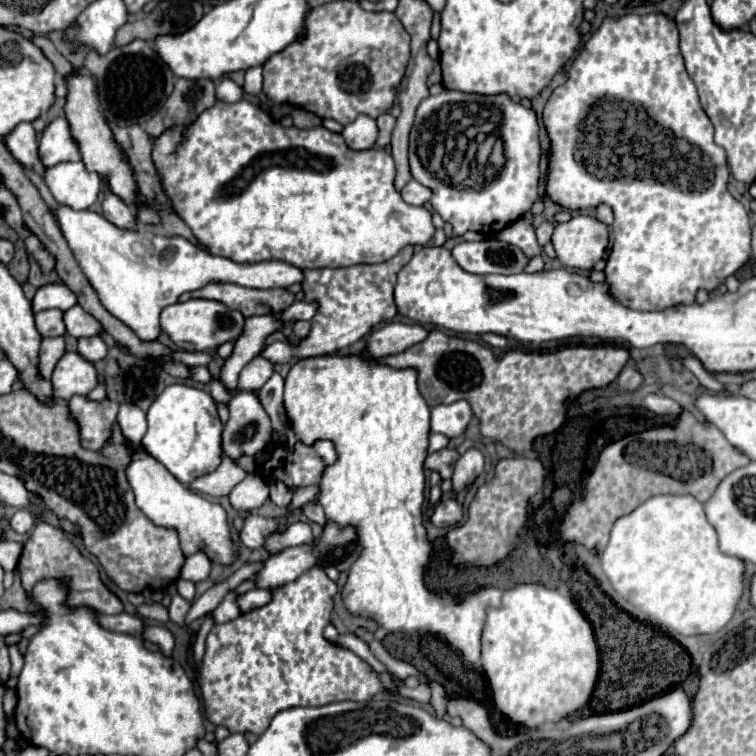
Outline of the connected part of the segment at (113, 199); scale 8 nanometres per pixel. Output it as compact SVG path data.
M102 185L102 189L104 189L104 203L102 203L102 207L104 207L104 217L110 221L110 223L114 223L116 227L120 227L120 229L130 229L130 231L136 231L136 211L132 209L132 207L128 207L120 197L116 197L116 195L112 195L108 189L106 189L106 185Z

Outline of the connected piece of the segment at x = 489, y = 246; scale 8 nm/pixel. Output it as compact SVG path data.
M484 239L478 243L460 241L452 249L452 257L464 271L474 275L516 275L524 273L528 265L528 257L520 247L498 239Z

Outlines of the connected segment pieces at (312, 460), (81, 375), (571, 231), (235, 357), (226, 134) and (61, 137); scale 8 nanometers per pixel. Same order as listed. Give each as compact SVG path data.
M272 431L272 437L270 441L266 443L264 447L264 453L268 453L268 459L262 461L258 465L258 473L268 481L282 481L286 487L290 489L298 489L298 487L308 487L308 485L318 485L322 481L322 475L326 471L326 467L334 465L336 459L338 459L338 453L336 453L336 447L332 441L328 439L320 439L320 441L314 441L312 445L306 445L302 441L296 441L294 445L294 451L286 445L286 443L280 443L280 437L276 431Z
M64 353L52 373L52 385L58 399L88 395L98 385L98 371L80 353Z
M574 215L570 221L566 223L558 223L552 235L552 245L558 253L558 261L566 267L572 269L582 269L582 271L590 271L604 255L606 247L608 247L608 225L604 225L602 221L598 221L596 217L590 215Z
M280 313L268 315L252 315L246 319L240 337L234 341L232 355L224 361L220 369L220 381L226 391L238 391L238 375L240 371L264 349L266 337L278 329L282 329L284 321Z
M242 99L238 103L218 101L216 105L204 109L190 125L174 125L164 131L152 143L152 161L162 177L162 189L172 201L178 217L192 229L196 239L206 245L208 253L232 259L236 263L260 263L260 261L284 261L296 265L300 269L316 269L316 267L350 267L358 263L382 263L396 255L406 245L426 245L432 241L436 227L432 223L432 213L426 207L414 207L402 201L400 193L394 189L394 159L384 149L366 149L352 151L340 133L332 133L324 127L314 129L298 129L298 127L282 127L268 113L264 113L258 105Z
M64 117L54 119L42 131L38 153L40 153L40 161L46 167L52 167L52 165L62 163L62 161L78 161L80 159L78 147L74 143L74 139L70 137L68 123Z

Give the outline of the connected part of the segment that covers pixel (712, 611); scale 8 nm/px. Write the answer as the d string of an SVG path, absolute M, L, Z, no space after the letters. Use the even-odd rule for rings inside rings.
M654 495L640 503L632 513L616 519L610 541L602 551L602 571L614 591L654 617L658 623L672 627L682 635L714 635L732 619L744 593L746 565L738 557L724 555L718 549L718 537L708 523L704 505L692 495Z

